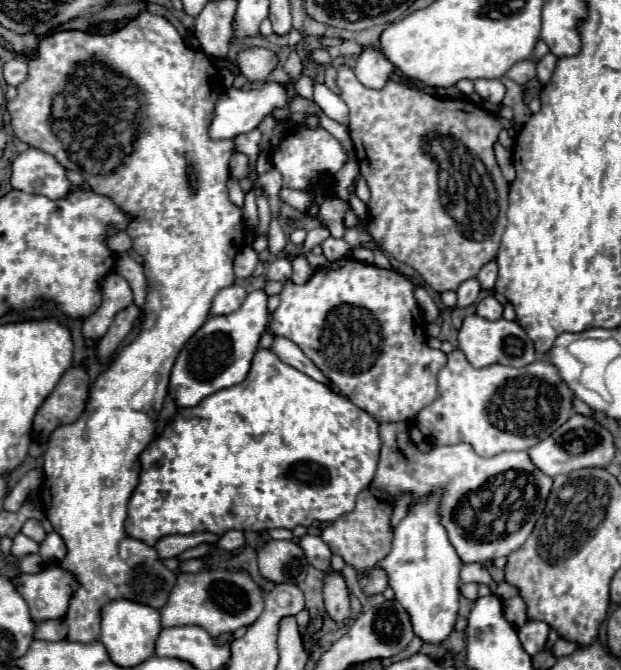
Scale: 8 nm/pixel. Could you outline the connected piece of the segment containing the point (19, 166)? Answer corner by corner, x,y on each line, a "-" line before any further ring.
28,148
12,164
12,186
26,194
42,194
62,200
72,192
68,170
58,160
38,148

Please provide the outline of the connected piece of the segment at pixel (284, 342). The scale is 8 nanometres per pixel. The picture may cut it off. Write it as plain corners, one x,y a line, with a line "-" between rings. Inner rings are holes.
276,336
270,350
272,350
282,362
286,362
286,364
302,370
304,374
310,374
310,378
314,378
314,380
318,380
318,382
330,384
330,380
314,366
314,362
312,362
292,340
282,338
282,336

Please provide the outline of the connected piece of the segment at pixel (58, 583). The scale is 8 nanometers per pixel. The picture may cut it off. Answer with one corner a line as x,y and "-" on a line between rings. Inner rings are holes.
46,566
36,574
18,574
12,578
12,584
26,600
34,622
64,618
80,586
76,576
62,566

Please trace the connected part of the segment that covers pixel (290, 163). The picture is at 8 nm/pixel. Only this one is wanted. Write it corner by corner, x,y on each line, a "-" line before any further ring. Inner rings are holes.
300,126
298,130
286,132
286,136
280,140
280,144
276,148
272,148
270,162
282,174
283,187
306,191
312,188
312,184
322,174
336,174
344,166
346,150
322,126
316,126
316,128

